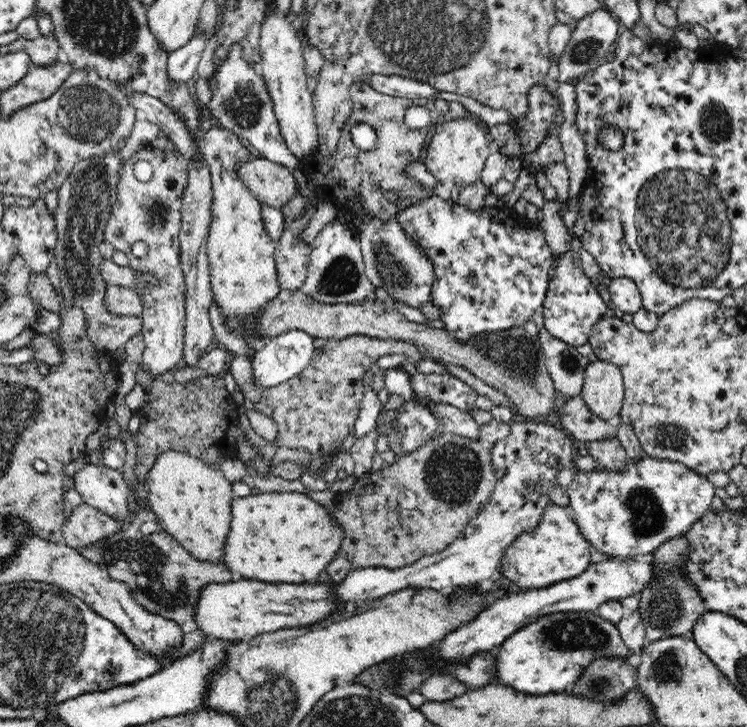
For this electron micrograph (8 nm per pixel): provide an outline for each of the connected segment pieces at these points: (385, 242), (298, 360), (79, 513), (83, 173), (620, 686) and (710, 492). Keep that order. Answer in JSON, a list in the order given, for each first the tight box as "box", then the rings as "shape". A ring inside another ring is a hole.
[{"box":[358,219,436,310],"shape":[[[378,219],[367,221],[358,236],[366,276],[375,290],[386,293],[388,303],[393,307],[396,304],[405,304],[414,310],[421,310],[422,306],[432,304],[436,267],[426,255],[422,243],[416,241],[398,222],[390,221],[385,224]]]},{"box":[252,330,314,388],"shape":[[[289,330],[267,341],[252,358],[256,385],[262,388],[276,386],[303,372],[314,358],[313,337],[303,330]]]},{"box":[62,502,124,549],"shape":[[[83,502],[65,516],[62,536],[64,544],[75,549],[86,548],[101,539],[106,540],[124,526],[124,522],[118,522],[92,505]]]},{"box":[53,148,141,355],"shape":[[[121,148],[106,152],[102,158],[92,156],[78,162],[58,190],[55,210],[58,242],[53,260],[59,270],[63,298],[83,312],[86,338],[103,355],[120,350],[134,334],[141,333],[141,316],[121,315],[108,309],[107,282],[100,273],[104,257],[100,255],[99,246],[106,241],[104,233],[112,205],[118,198],[120,172],[124,165]]]},{"box":[567,655,637,705],"shape":[[[614,655],[593,658],[567,693],[602,705],[616,705],[637,689],[637,667],[624,657]]]},{"box":[567,458,715,559],"shape":[[[644,458],[633,462],[628,460],[626,470],[621,472],[595,471],[583,473],[576,470],[573,483],[567,488],[572,510],[576,512],[578,526],[592,546],[604,554],[611,554],[614,559],[628,559],[635,554],[650,554],[669,538],[686,533],[708,510],[711,510],[715,487],[707,477],[669,460]]]}]

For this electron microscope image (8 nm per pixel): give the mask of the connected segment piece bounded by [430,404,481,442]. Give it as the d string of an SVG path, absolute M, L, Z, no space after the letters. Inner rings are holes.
M430 404L430 407L434 414L442 419L446 432L462 435L464 438L470 438L476 442L481 441L480 427L471 412L448 404L434 404L434 406Z

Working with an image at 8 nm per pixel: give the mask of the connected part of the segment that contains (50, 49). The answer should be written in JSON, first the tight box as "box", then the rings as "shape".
{"box":[4,34,63,66],"shape":[[[53,34],[47,38],[39,35],[36,40],[24,40],[20,37],[16,42],[4,45],[4,50],[9,53],[24,50],[29,54],[32,64],[37,66],[54,66],[56,62],[63,59],[59,44]]]}

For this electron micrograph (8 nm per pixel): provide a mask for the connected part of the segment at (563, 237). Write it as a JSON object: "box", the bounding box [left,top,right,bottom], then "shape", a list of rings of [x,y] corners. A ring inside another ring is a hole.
{"box":[539,201,568,259],"shape":[[[547,201],[542,206],[543,218],[539,220],[540,228],[544,230],[545,239],[551,248],[553,259],[560,258],[567,251],[568,231],[559,217],[558,211],[564,206],[562,201]]]}

